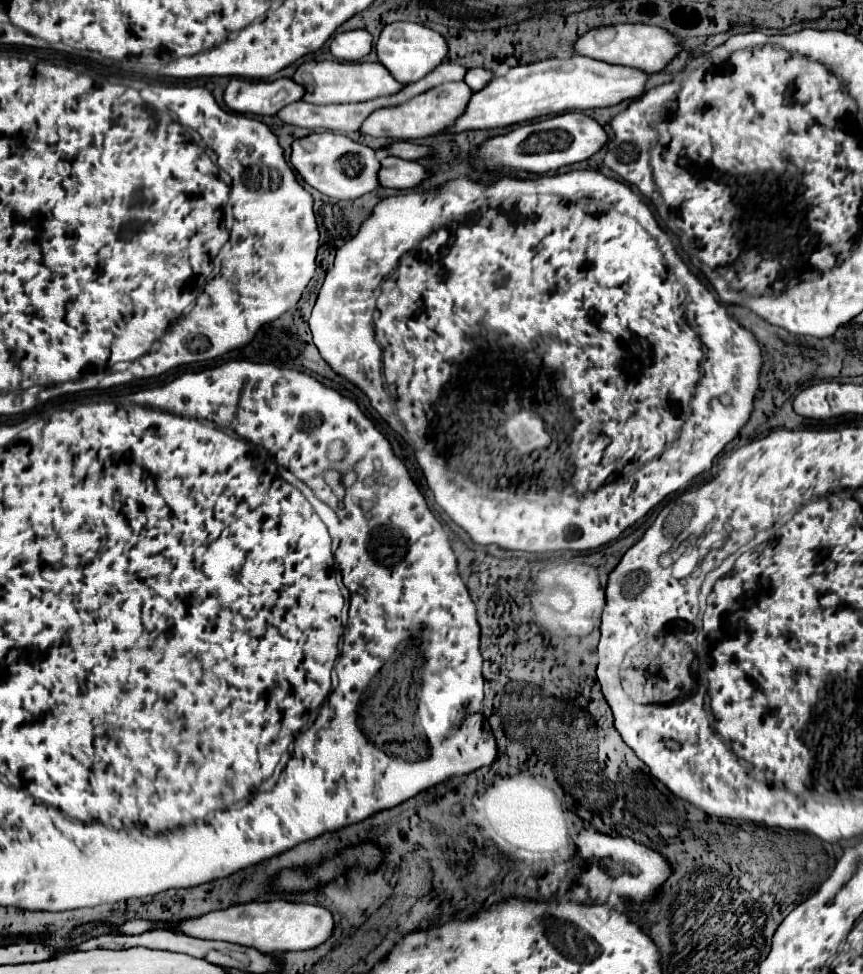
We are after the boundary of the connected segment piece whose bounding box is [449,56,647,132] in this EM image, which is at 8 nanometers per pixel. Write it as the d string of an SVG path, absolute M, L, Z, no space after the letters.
M571 56L567 60L549 58L525 66L515 66L505 76L493 78L489 86L473 94L473 100L469 100L469 108L465 110L465 116L461 116L461 120L457 120L457 124L449 132L461 132L469 128L471 130L505 128L523 120L559 114L567 110L613 106L619 104L621 100L631 100L641 96L645 80L647 76L637 70L607 64L607 62L597 62L587 56Z

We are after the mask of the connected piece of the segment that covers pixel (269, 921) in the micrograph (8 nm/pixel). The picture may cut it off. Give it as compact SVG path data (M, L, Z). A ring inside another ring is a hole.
M269 900L269 902L249 902L241 906L229 906L225 910L209 912L201 918L183 920L179 932L205 940L225 940L237 942L243 946L253 946L265 954L275 952L301 952L313 950L325 944L333 934L333 916L323 906L295 904L287 900Z

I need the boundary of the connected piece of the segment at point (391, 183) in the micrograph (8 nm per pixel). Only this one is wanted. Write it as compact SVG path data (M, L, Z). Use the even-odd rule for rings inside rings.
M385 158L381 162L381 172L379 180L381 186L385 188L395 188L395 190L409 190L419 186L431 176L431 168L423 166L415 160L403 160L403 158Z

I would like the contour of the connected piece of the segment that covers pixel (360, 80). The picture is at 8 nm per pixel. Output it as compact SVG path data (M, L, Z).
M323 60L323 62L305 62L297 68L293 80L297 84L305 86L305 102L311 104L347 104L347 102L367 102L375 100L379 96L391 96L405 88L405 84L399 84L385 66L369 64L369 62L335 62L335 60Z

